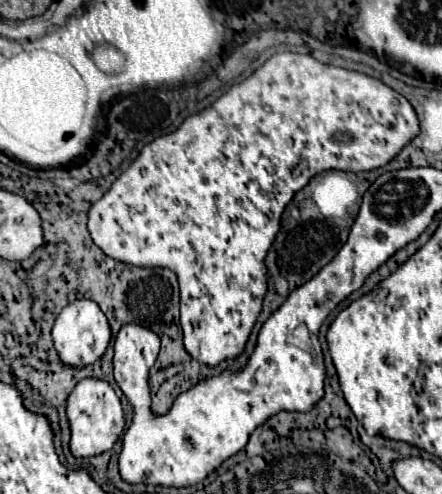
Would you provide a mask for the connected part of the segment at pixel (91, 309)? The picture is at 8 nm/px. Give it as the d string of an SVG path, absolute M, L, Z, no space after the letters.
M80 299L80 301L68 303L60 311L60 315L52 327L52 341L60 355L60 361L74 369L82 369L82 367L88 367L88 365L100 361L110 345L110 339L112 339L112 331L110 331L108 319L102 313L102 309L90 299Z

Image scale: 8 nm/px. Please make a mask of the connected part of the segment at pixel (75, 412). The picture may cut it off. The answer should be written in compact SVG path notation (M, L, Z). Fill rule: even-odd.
M94 377L82 379L68 397L66 413L72 429L70 451L74 457L92 457L110 451L112 445L118 441L120 433L124 431L122 403L108 381L100 381Z

